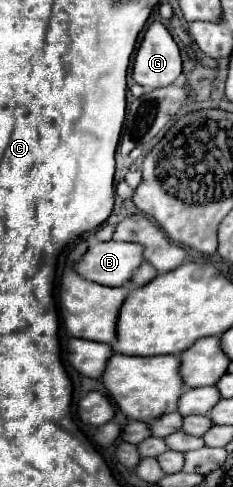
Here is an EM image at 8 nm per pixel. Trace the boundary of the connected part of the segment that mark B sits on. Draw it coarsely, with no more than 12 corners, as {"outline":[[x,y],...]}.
{"outline":[[97,242],[75,272],[125,286],[143,262],[143,246]]}

